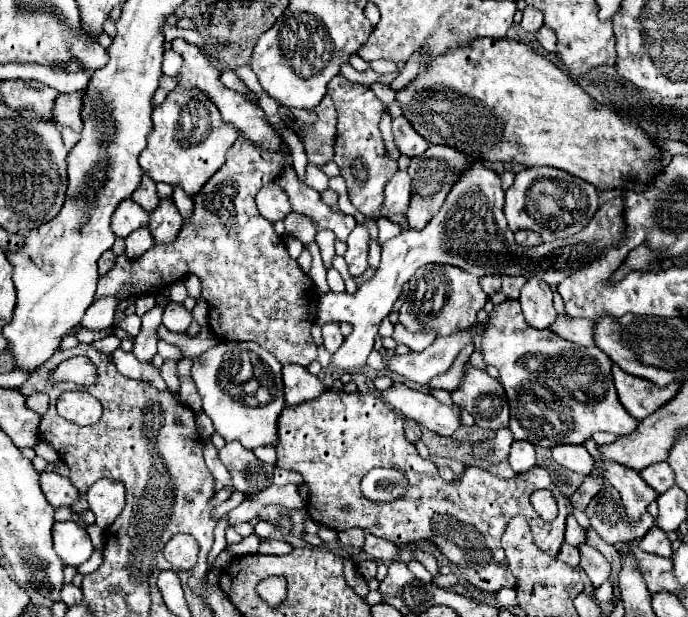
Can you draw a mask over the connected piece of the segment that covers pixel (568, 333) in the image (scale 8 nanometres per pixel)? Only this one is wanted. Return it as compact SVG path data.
M558 314L558 318L554 320L554 324L548 330L558 334L564 340L574 342L574 344L594 346L594 340L592 340L592 320L572 318L568 314Z

